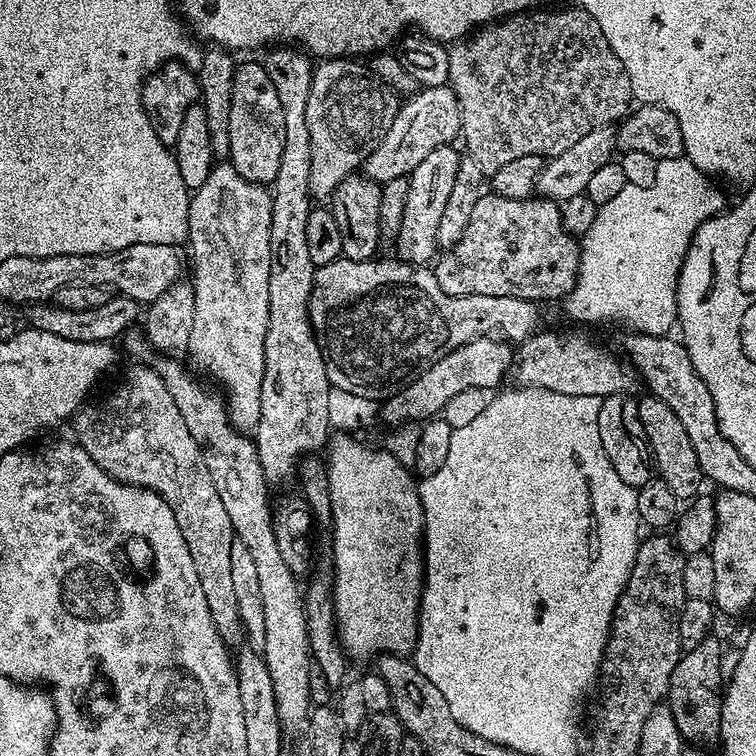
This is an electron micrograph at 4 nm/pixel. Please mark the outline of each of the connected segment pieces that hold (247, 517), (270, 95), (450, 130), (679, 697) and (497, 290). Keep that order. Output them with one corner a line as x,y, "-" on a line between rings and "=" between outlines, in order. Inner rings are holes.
160,358
160,361
155,361
154,367
166,382
166,390
170,390
170,398
174,398
174,406
178,406
178,414
182,414
186,430
190,430
194,442
198,442
204,451
206,470
210,470
210,478
214,478
214,490
218,490
218,498
222,498
233,537
245,544
255,563
266,622
262,655
266,670
270,670
270,682
274,682
274,702
278,706
280,728
289,741
299,736
300,739
307,737
308,719
314,707
310,698
310,666
314,661
306,634
304,593
301,581
290,574
290,566
286,566
274,538
274,504
271,499
268,501
270,485
264,477
256,441
251,435
233,428
227,407
210,393
203,392
196,385
197,377
191,371
188,373
176,360
179,359
=
237,63
234,74
234,90
230,98
230,150
227,159
234,170
255,184
271,185
278,174
278,166
282,166
282,146
286,146
286,122
282,119
282,102
278,102
278,94
274,90
274,82
270,82
270,74
266,74
263,63
=
447,84
420,88
399,105
399,112
386,130
382,142
365,160
365,175
379,184
398,177
406,178
418,166
418,162
427,158
430,150
438,150
438,146
443,144
452,144
455,136
457,139
460,135
460,107
454,90
=
710,634
698,642
694,649
685,651
680,657
674,674
670,674
670,686
666,707
674,714
681,741
692,746
717,743
720,740
720,719
724,705
723,691
726,687
726,664
720,657
720,640
=
495,194
480,195
466,230
462,230
462,238
435,261
438,286
451,296
490,294
533,302
563,301
576,285
580,246
577,237
564,229
560,208
557,201
543,198
515,200

